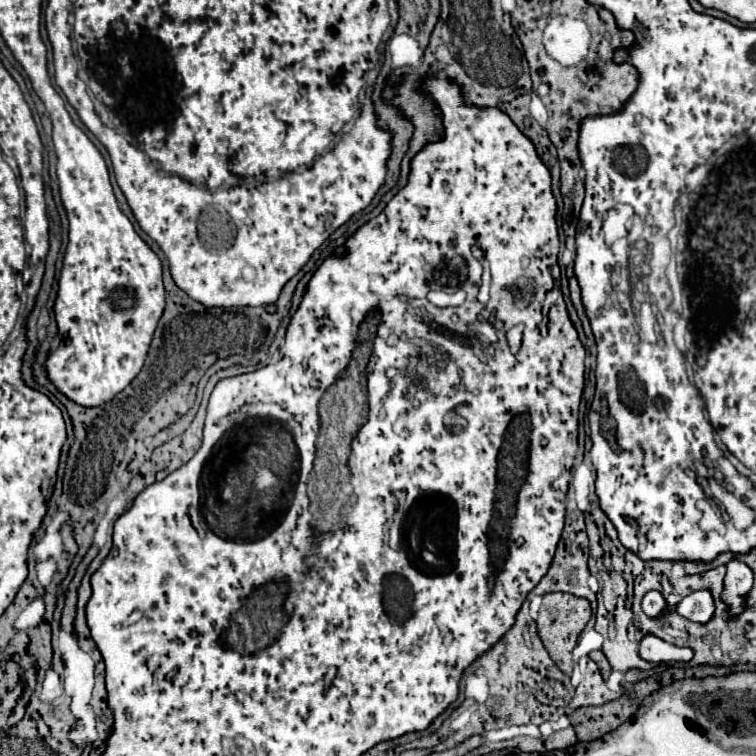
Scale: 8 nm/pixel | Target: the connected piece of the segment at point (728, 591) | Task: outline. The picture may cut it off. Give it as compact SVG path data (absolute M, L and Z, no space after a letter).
M731 559L725 567L727 582L724 582L722 599L729 607L729 615L737 617L743 611L744 599L742 597L747 595L747 591L753 585L753 573L739 559Z

